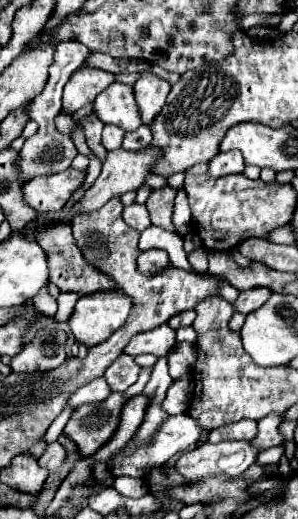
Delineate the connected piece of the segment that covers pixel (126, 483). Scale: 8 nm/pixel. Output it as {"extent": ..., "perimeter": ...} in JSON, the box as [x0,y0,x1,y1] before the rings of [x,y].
{"extent":[115,478,149,498],"perimeter":[[[115,478],[115,490],[127,498],[139,498],[149,492],[145,482],[135,478]]]}

